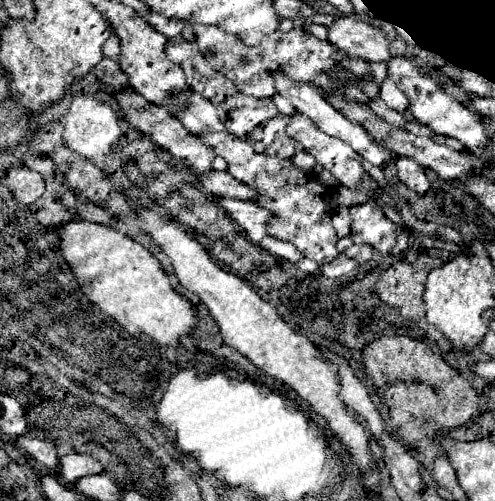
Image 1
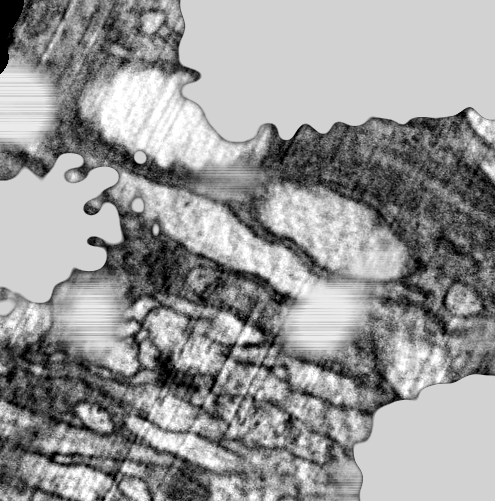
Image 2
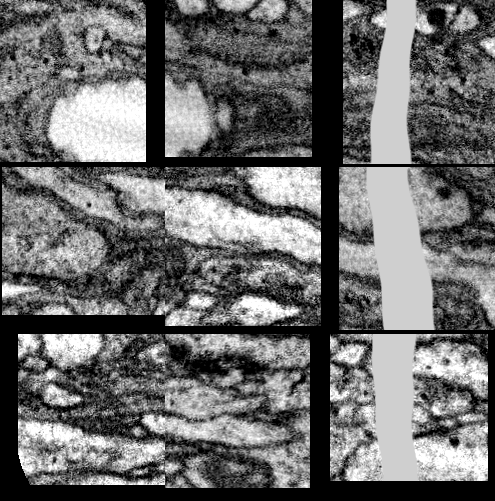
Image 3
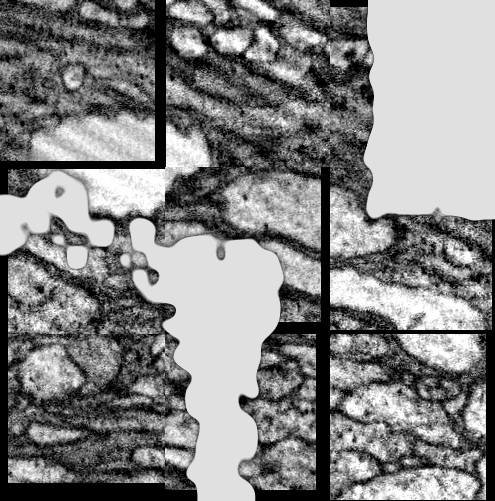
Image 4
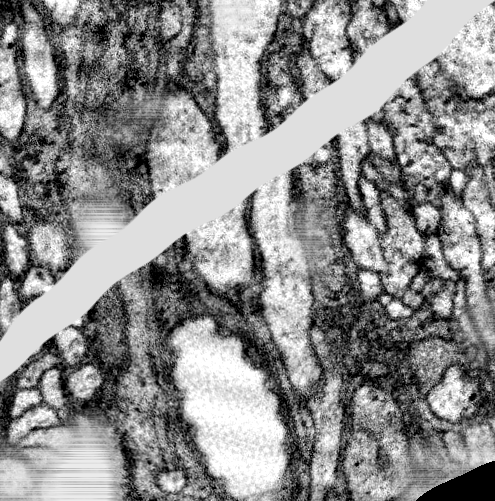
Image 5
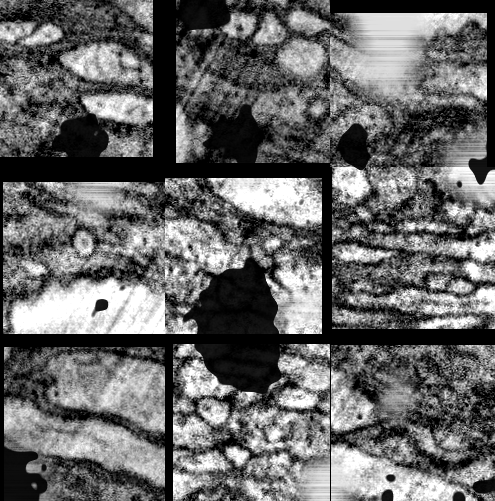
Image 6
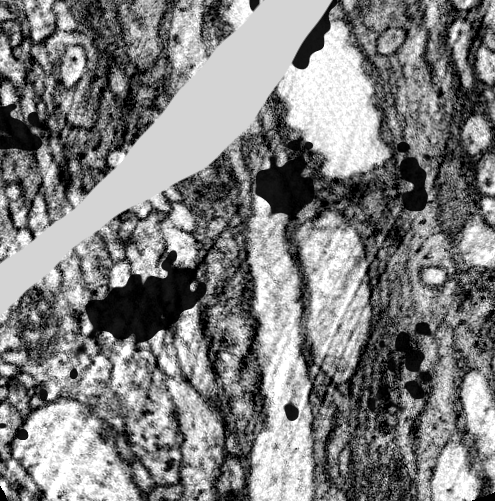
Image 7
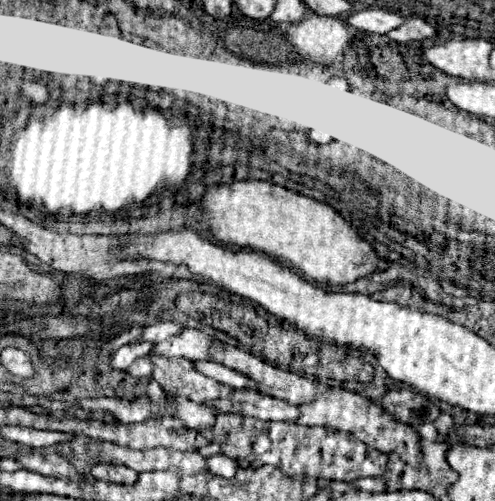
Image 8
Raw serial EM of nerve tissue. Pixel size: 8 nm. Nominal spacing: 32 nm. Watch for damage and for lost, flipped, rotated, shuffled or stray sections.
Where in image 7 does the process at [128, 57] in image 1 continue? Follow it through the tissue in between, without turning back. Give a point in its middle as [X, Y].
[201, 424]

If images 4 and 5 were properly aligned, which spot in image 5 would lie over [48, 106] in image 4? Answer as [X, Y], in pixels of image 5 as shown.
[208, 496]

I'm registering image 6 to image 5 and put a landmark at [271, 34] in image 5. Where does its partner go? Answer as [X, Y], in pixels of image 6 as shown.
[219, 192]

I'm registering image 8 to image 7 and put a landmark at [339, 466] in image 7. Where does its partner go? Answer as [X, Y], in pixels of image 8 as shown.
[455, 295]

